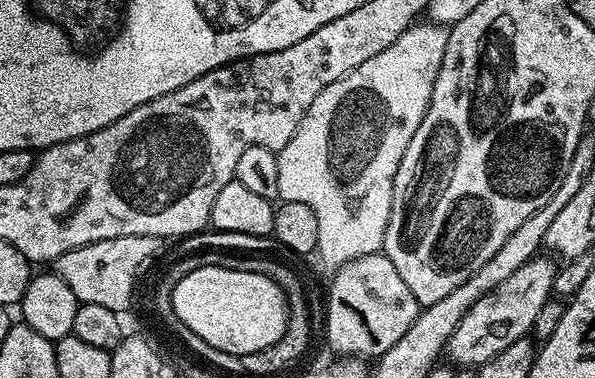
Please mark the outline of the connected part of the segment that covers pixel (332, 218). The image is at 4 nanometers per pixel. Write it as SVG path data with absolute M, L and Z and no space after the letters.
M417 23L408 28L385 51L322 89L317 99L313 99L311 110L301 119L293 139L278 150L279 197L283 201L305 203L317 215L317 257L330 267L382 250L393 203L393 179L405 147L409 147L409 139L413 139L431 102L433 83L445 55L449 33L446 26L434 23Z

